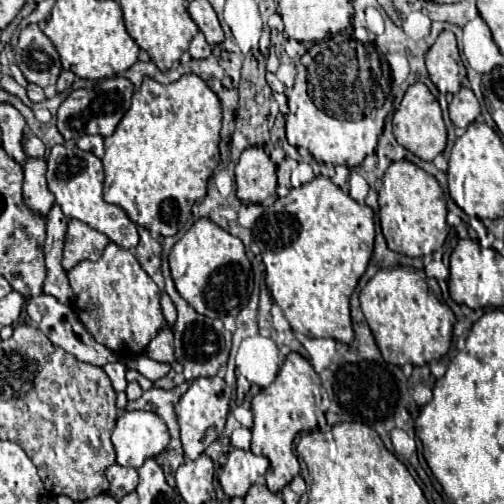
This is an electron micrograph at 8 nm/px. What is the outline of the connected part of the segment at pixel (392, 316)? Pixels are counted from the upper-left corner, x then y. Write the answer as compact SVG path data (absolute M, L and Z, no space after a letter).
M412 266L380 268L362 288L360 304L382 358L388 364L404 366L410 362L414 366L426 366L432 360L440 360L448 352L456 318L450 306L440 298L436 280L428 278L424 270Z

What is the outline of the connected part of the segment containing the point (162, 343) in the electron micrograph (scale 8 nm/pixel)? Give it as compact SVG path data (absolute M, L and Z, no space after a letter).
M166 324L156 338L146 346L146 356L150 360L174 360L174 350L172 350L172 328Z

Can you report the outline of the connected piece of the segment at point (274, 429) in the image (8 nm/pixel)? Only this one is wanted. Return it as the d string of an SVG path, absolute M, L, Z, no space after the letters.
M292 352L288 354L286 362L282 364L276 380L258 392L252 400L252 412L254 412L254 426L252 426L252 454L256 456L266 456L270 460L270 468L266 474L266 486L272 492L280 492L286 484L292 482L294 476L300 474L300 464L298 458L292 450L296 435L305 432L324 432L332 438L332 426L325 418L325 413L321 410L321 380L314 372L310 362Z

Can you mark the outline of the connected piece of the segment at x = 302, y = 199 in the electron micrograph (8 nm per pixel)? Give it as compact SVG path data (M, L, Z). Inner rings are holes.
M316 176L312 182L300 186L300 188L292 188L288 196L284 198L278 198L272 206L268 206L264 210L266 216L260 216L256 226L254 226L254 242L258 244L260 252L262 252L262 260L264 260L264 266L266 266L266 284L268 284L268 290L274 298L274 302L282 308L282 314L284 318L290 322L292 330L298 332L298 334L304 334L304 336L314 336L314 338L334 338L336 342L344 342L344 344L350 344L354 340L354 330L352 330L352 322L350 315L350 304L348 300L358 284L358 278L364 274L366 266L368 266L368 260L372 256L372 246L374 246L374 212L368 208L368 206L360 206L356 200L352 200L348 194L344 194L336 184L332 184L330 178L326 176Z

